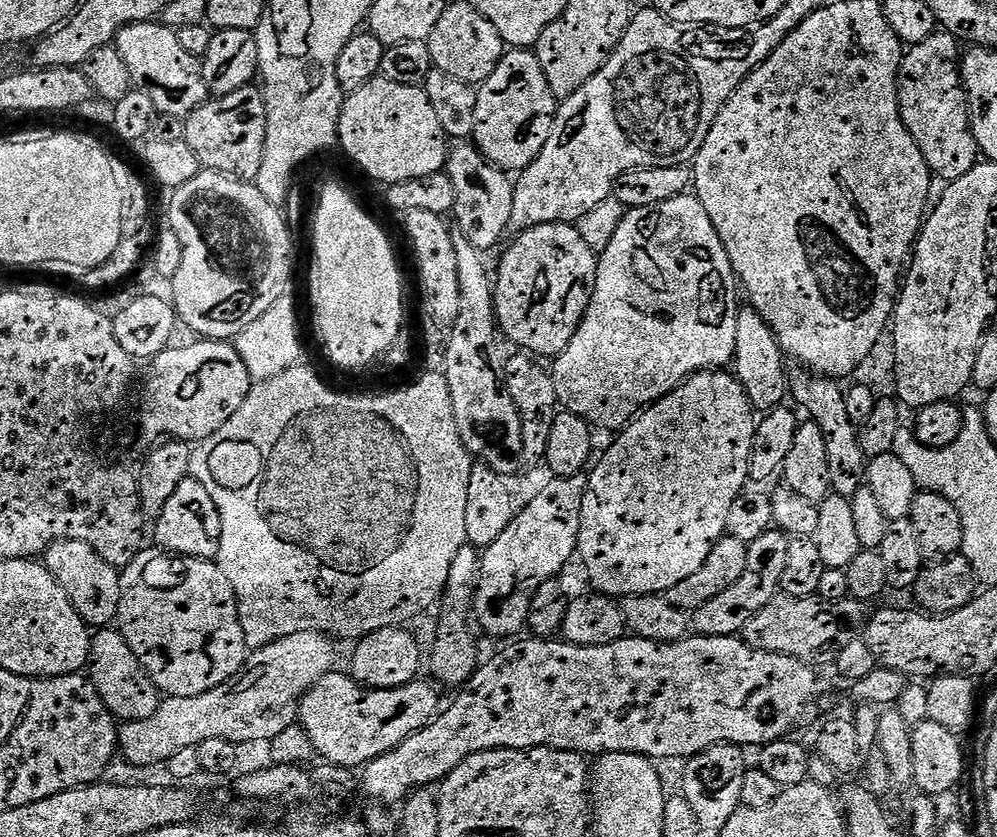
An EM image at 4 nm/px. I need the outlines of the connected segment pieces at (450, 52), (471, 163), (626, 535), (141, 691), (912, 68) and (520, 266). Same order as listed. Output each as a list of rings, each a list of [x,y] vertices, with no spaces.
[[[467,2],[460,4],[449,3],[445,7],[442,18],[438,18],[438,24],[430,30],[426,41],[429,48],[431,67],[437,72],[445,72],[447,76],[453,76],[461,80],[463,84],[478,86],[490,74],[494,72],[494,66],[504,57],[506,45],[504,39],[490,26],[474,6]]]
[[[472,142],[451,145],[446,156],[446,173],[453,184],[454,217],[460,227],[459,235],[476,249],[494,247],[503,238],[504,231],[509,231],[512,222],[513,181],[496,165],[490,164]]]
[[[713,370],[697,372],[695,376],[685,380],[670,394],[649,404],[639,416],[635,416],[622,429],[615,437],[617,440],[605,450],[604,457],[600,461],[598,461],[599,459],[595,461],[596,469],[594,469],[594,464],[591,471],[587,473],[585,494],[580,508],[578,560],[584,563],[584,568],[588,571],[588,580],[596,587],[593,589],[597,593],[613,598],[667,594],[674,586],[678,586],[678,582],[682,582],[682,578],[690,578],[690,574],[695,574],[702,567],[702,562],[706,562],[706,558],[710,558],[710,550],[720,541],[721,536],[727,533],[727,518],[730,515],[730,508],[749,483],[748,462],[757,423],[757,413],[735,375],[728,370]]]
[[[104,626],[100,633],[92,636],[92,650],[90,653],[90,679],[98,690],[102,702],[117,721],[141,720],[150,718],[154,710],[158,710],[162,696],[152,679],[145,674],[138,658],[130,650],[119,631],[112,626]]]
[[[934,31],[928,39],[911,45],[900,64],[897,80],[903,124],[918,142],[926,164],[937,179],[951,182],[973,169],[980,151],[971,128],[968,97],[960,80],[960,42],[948,32]]]
[[[539,224],[523,229],[517,235],[520,237],[505,250],[496,274],[494,270],[495,323],[520,347],[517,349],[533,357],[559,356],[588,308],[598,256],[595,251],[592,253],[578,229],[571,224]]]

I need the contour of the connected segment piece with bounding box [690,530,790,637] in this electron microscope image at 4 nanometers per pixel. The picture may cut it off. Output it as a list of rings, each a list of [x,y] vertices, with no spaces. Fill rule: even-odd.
[[[767,530],[748,544],[747,566],[738,582],[695,609],[690,626],[695,635],[706,637],[733,636],[741,633],[746,622],[779,593],[782,573],[788,555],[789,537],[779,530]]]

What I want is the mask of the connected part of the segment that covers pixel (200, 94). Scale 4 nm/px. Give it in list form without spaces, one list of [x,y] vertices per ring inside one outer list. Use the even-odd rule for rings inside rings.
[[[147,20],[141,24],[127,24],[116,36],[114,48],[129,70],[131,83],[150,96],[157,113],[187,118],[209,99],[210,93],[204,81],[203,63],[197,57],[195,60],[176,36],[179,36],[177,29]]]

